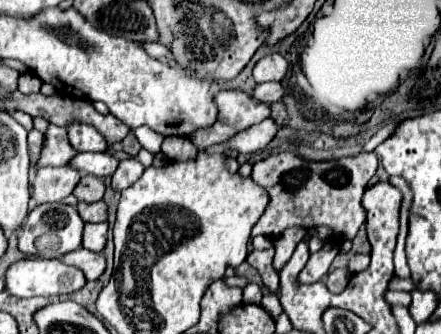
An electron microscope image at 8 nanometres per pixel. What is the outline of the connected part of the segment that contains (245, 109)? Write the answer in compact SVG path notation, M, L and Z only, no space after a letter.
M226 89L216 95L216 105L220 109L218 121L210 129L198 129L192 135L196 147L210 147L218 143L226 143L236 133L264 121L270 117L270 105L262 101L254 101L252 95L240 89Z

